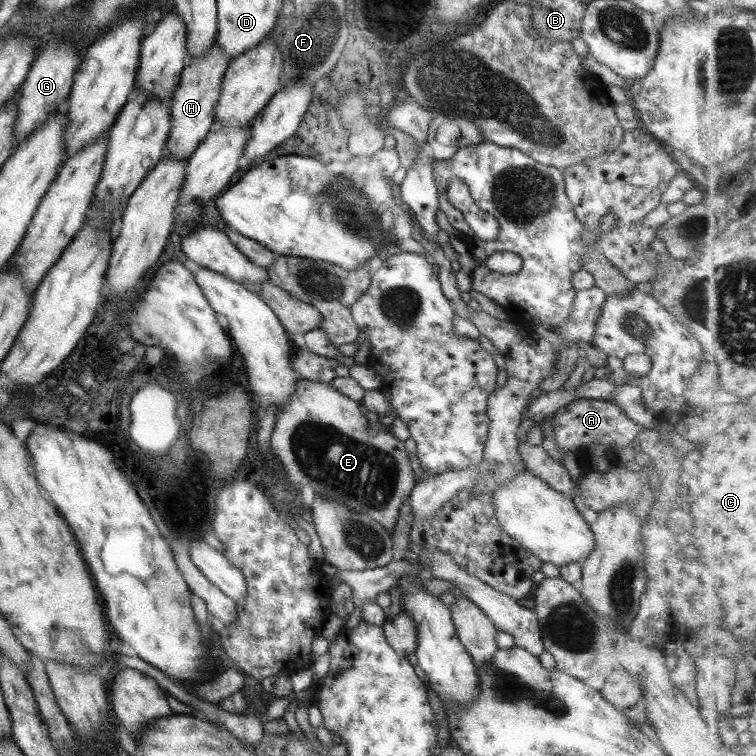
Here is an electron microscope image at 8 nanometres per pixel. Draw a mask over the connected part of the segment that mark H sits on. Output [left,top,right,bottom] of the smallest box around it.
[162,40,228,160]

